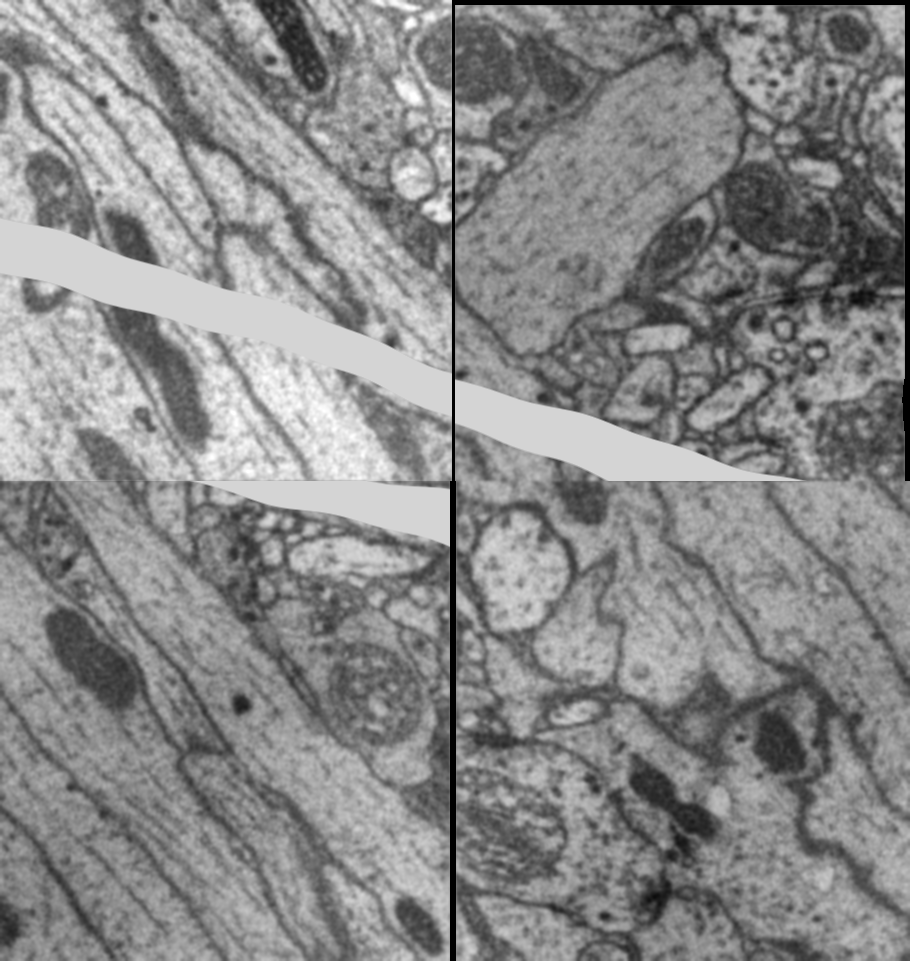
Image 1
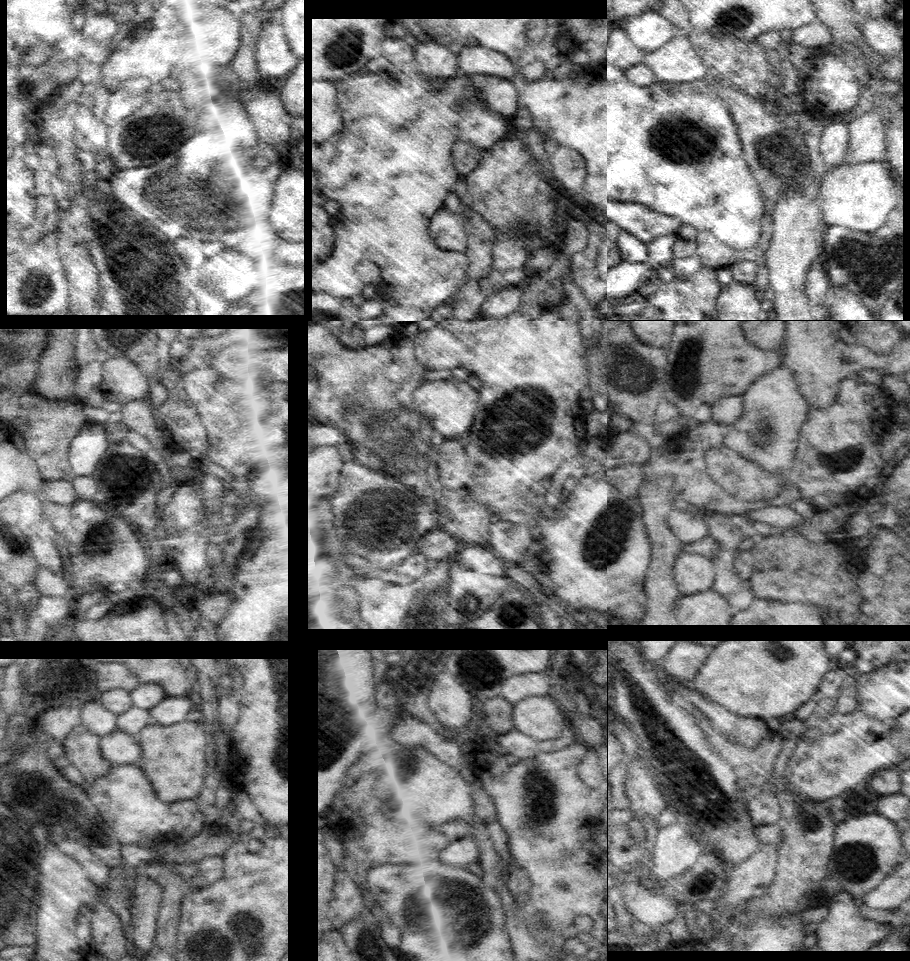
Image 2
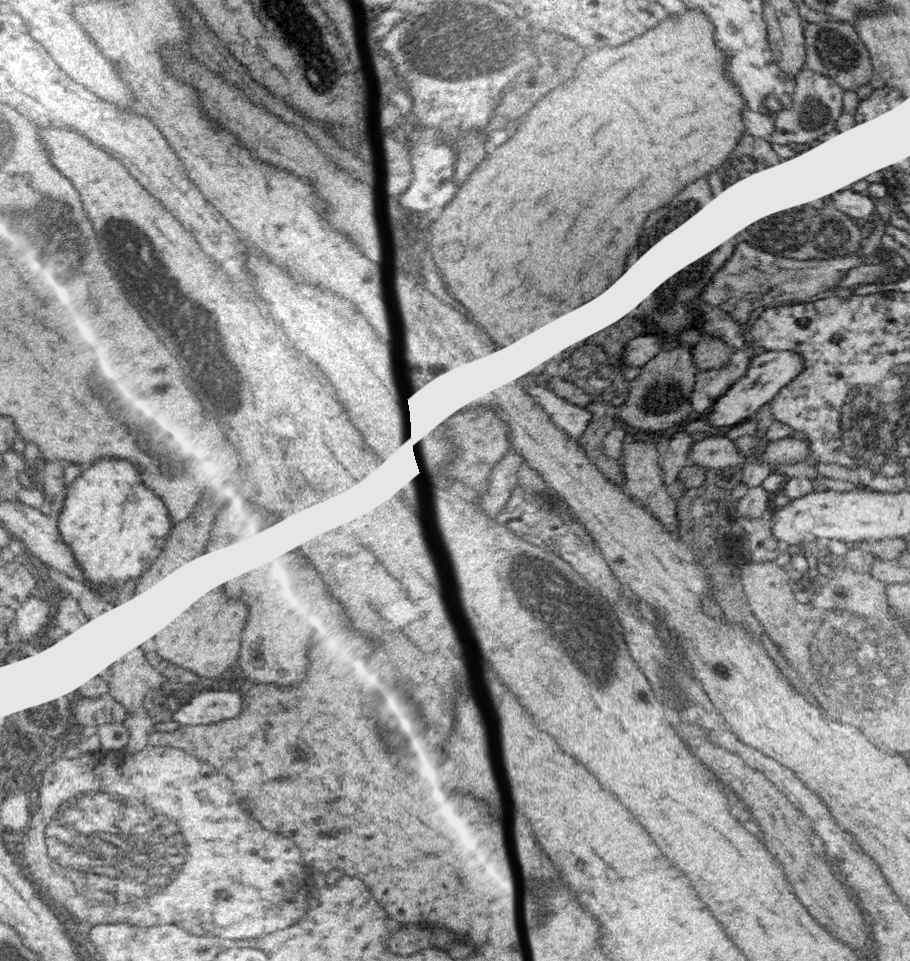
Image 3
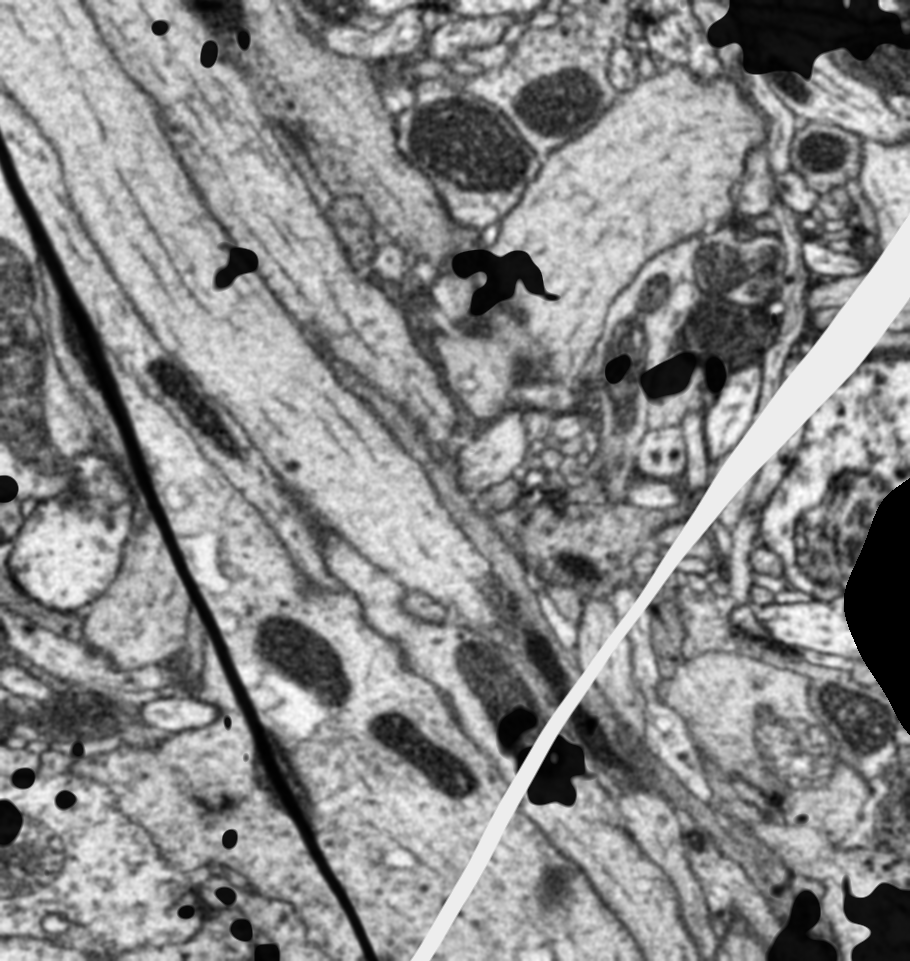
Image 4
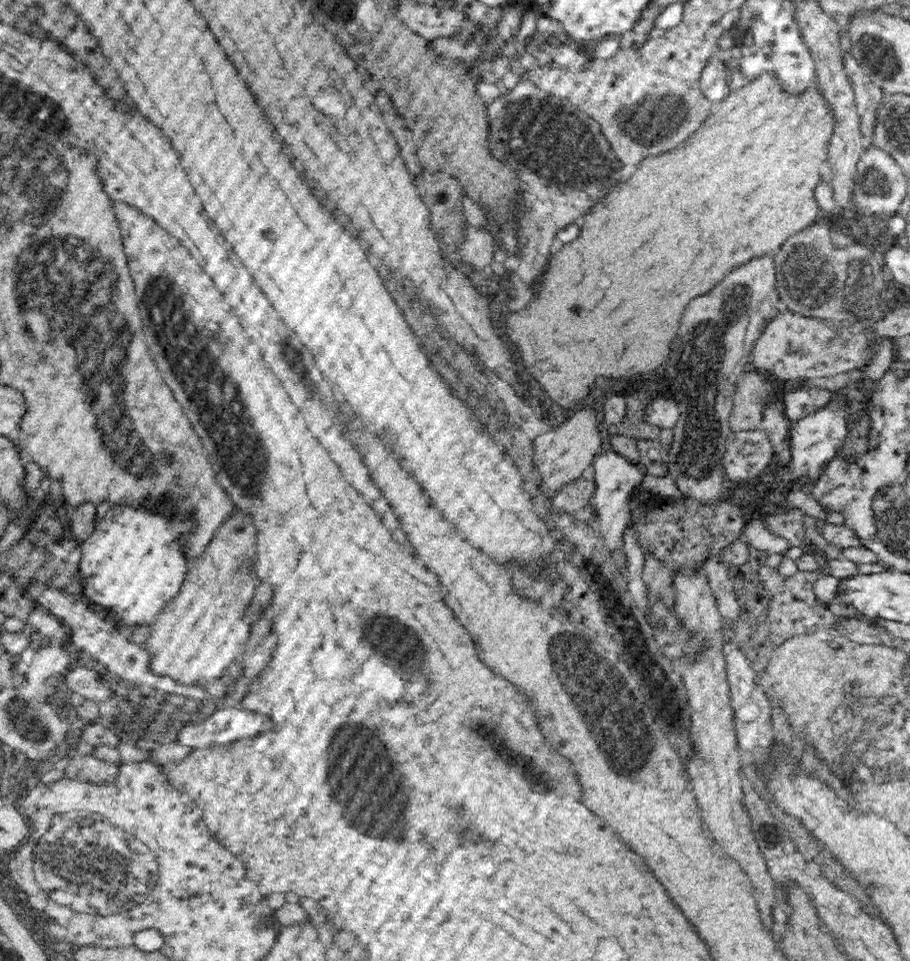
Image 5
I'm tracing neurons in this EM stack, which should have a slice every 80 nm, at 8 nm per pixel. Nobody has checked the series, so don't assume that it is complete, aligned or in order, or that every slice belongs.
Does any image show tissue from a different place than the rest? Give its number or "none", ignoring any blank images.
2

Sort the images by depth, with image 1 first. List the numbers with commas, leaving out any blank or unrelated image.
1, 3, 5, 4

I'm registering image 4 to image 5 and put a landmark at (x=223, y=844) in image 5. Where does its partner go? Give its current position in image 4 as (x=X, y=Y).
(x=140, y=826)

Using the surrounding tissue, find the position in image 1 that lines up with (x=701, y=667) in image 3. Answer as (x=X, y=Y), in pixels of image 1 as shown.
(x=223, y=707)

